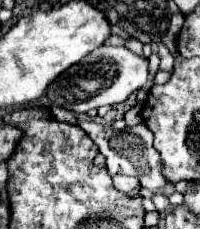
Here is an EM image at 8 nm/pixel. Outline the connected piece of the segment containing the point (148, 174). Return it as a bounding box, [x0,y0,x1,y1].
[78,120,166,192]

